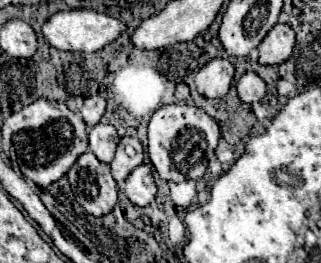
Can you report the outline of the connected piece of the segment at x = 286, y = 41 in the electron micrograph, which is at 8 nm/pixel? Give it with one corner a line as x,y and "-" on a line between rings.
276,24
258,46
260,52
258,62
270,66
282,64
292,56
292,50
294,50
294,30
288,24

